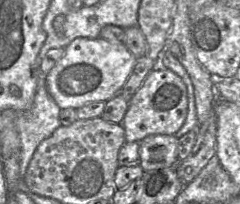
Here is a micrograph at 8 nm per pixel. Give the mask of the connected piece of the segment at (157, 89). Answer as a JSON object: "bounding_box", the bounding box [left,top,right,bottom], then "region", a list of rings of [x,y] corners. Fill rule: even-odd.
{"bounding_box":[122,65,187,143],"region":[[[158,65],[146,76],[129,101],[122,120],[126,142],[140,143],[148,135],[174,135],[187,114],[187,91],[182,79],[171,70]]]}

